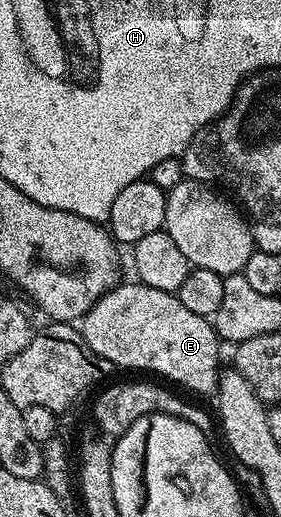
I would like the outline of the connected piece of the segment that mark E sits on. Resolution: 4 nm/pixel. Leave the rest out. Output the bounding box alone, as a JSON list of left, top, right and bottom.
[80,283,220,396]

